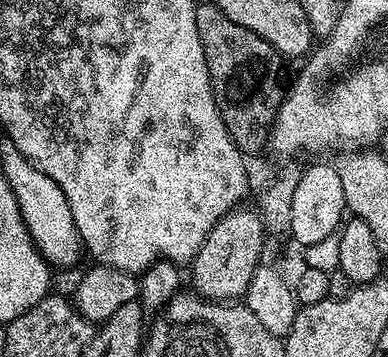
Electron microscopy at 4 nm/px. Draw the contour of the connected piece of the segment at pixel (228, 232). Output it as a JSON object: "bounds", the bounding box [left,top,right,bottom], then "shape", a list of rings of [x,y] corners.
{"bounds":[190,208,266,300],"shape":[[[237,208],[210,228],[208,238],[190,263],[191,289],[202,298],[213,300],[240,300],[248,290],[257,266],[261,265],[260,253],[264,250],[266,233],[263,221],[255,209]]]}

